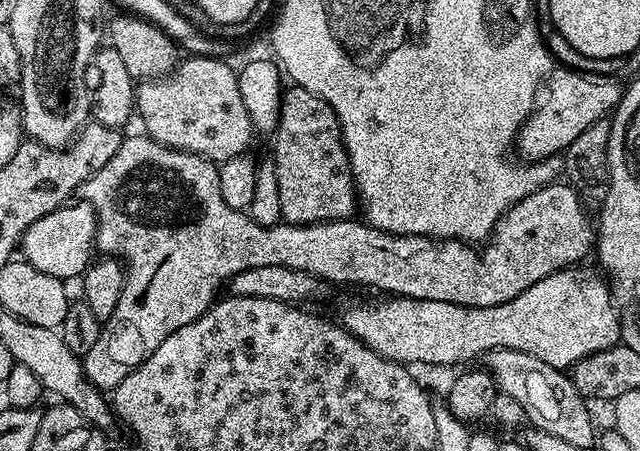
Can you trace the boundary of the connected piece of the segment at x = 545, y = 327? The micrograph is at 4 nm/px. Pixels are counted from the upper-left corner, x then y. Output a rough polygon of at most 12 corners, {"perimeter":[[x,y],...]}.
{"perimeter":[[597,269],[488,308],[401,296],[340,325],[393,362],[516,349],[565,371],[619,345]]}

